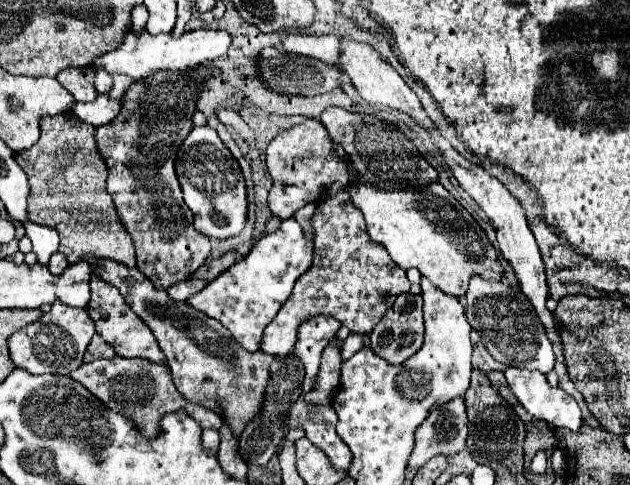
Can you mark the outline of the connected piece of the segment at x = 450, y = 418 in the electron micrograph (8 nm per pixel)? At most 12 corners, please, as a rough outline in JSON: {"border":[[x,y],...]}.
{"border":[[463,397],[437,407],[415,431],[409,467],[465,447]]}

